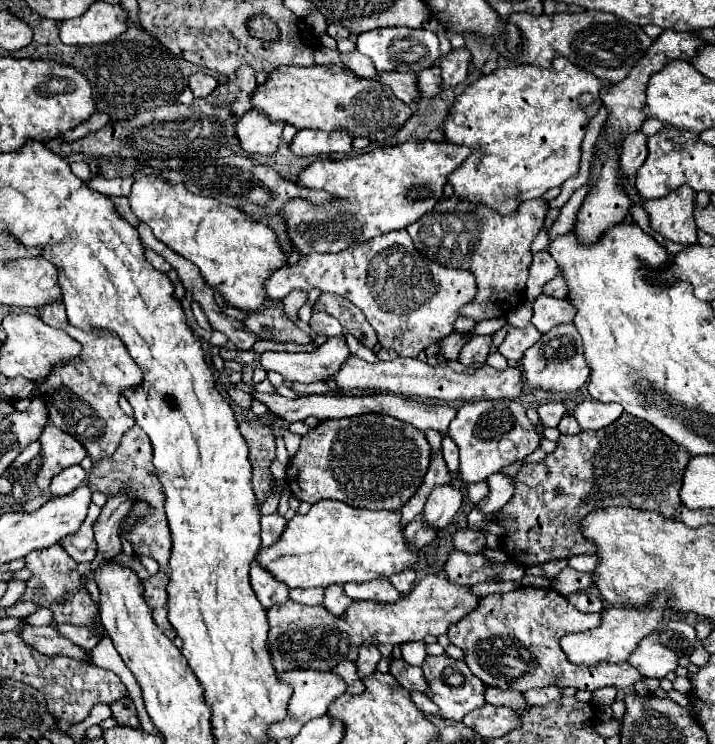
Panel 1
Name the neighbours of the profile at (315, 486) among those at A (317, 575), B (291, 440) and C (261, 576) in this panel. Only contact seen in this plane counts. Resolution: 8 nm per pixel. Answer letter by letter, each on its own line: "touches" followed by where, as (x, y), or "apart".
A: touches (354, 506)
B: touches (298, 447)
C: apart

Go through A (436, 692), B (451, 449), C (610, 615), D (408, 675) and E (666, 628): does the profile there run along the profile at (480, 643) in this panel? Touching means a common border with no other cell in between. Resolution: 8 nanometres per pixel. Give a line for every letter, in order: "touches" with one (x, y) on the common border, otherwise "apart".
A: touches (473, 673)
B: apart
C: touches (581, 663)
D: apart
E: touches (635, 668)

